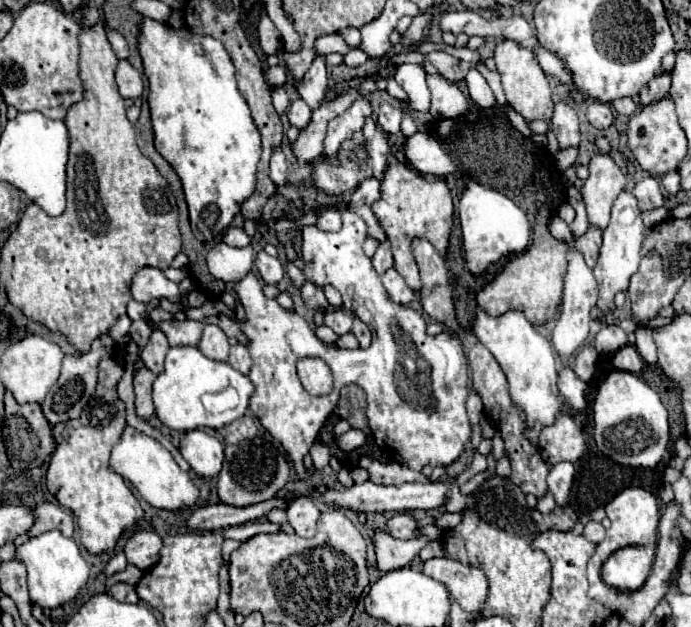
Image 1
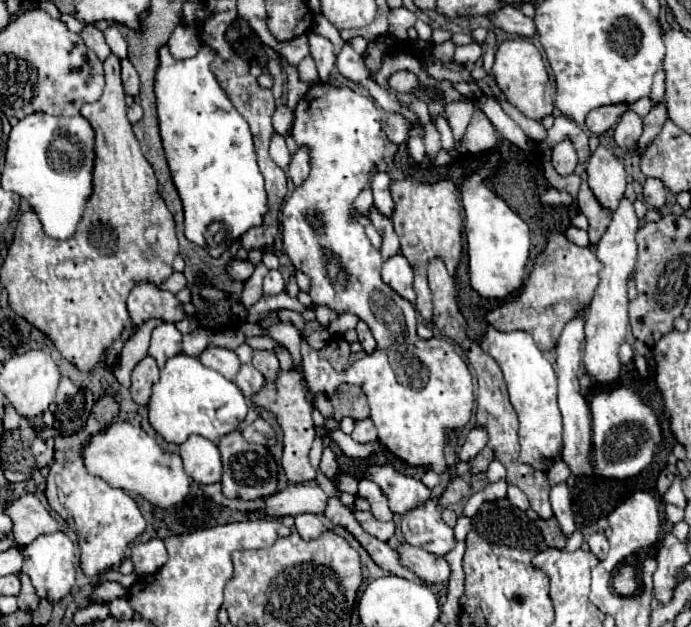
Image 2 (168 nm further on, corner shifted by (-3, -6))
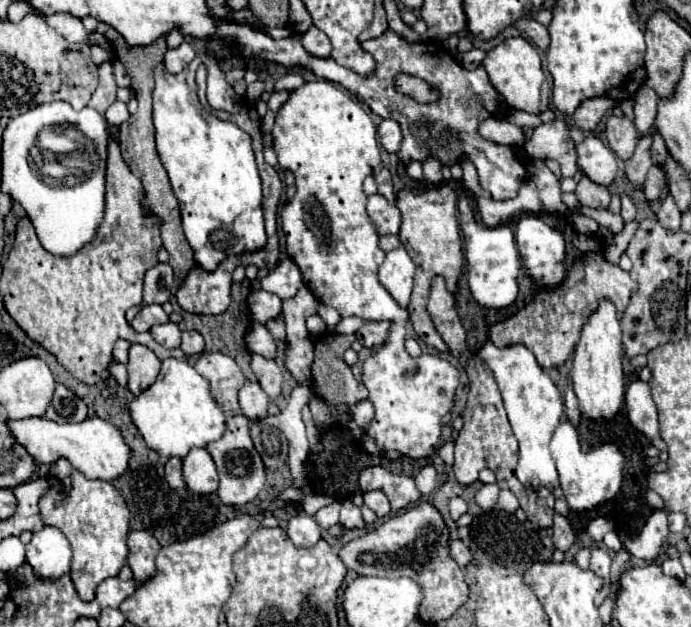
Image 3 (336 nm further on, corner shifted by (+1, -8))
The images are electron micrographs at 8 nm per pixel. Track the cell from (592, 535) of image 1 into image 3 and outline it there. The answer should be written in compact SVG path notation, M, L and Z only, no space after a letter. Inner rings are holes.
M592 548L592 560L590 560L590 570L596 576L610 578L610 554L602 548Z

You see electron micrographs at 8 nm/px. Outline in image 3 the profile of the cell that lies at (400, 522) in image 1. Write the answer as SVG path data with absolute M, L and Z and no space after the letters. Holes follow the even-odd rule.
M452 540L452 544L450 544L450 554L452 554L452 558L458 562L460 568L466 568L466 566L472 562L470 550L468 550L460 540Z

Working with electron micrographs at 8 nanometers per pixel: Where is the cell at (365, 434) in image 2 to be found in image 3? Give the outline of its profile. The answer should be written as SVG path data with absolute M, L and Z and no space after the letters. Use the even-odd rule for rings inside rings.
M362 400L354 406L354 422L360 426L362 432L368 430L368 424L372 418L374 418L374 406L370 400Z

